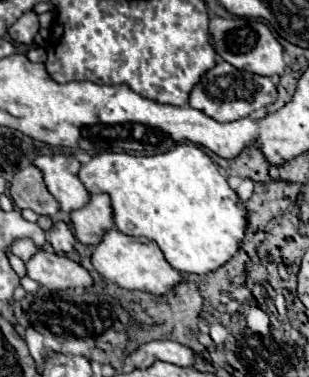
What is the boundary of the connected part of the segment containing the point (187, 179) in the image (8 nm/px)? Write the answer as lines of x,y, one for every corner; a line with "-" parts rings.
182,143
168,153
150,157
128,153
98,153
80,167
80,181
88,191
104,191
112,199
114,227
124,235
146,237
162,249
166,261
180,273
208,273
222,267
234,253
244,237
246,211
236,193
230,189
226,177
220,175
212,159
196,145

